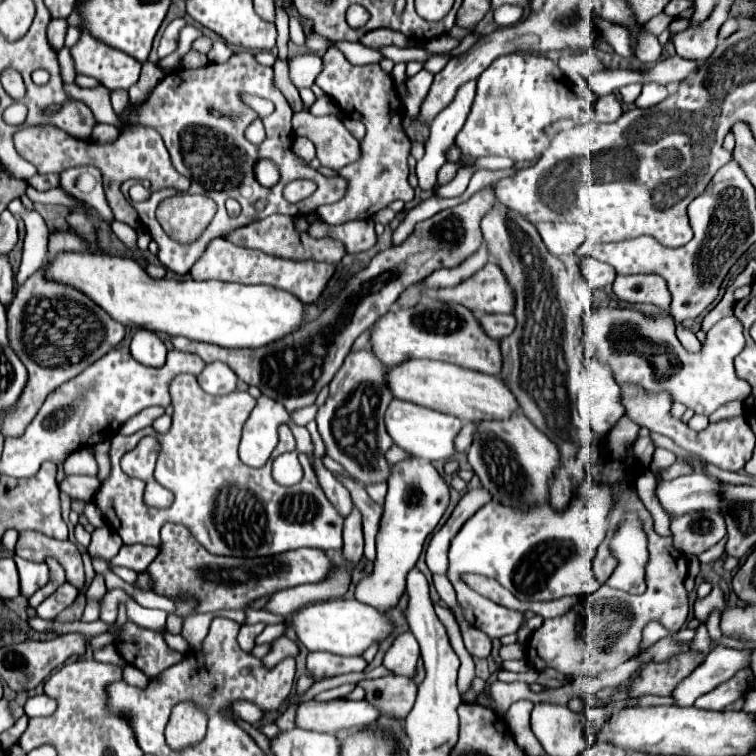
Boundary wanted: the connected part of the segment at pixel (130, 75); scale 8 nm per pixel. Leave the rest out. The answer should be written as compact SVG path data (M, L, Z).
M85 29L79 43L71 47L71 55L77 73L95 77L109 91L129 89L139 81L141 63L137 59L97 43Z

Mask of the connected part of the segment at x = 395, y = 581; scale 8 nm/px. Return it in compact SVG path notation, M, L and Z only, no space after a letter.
M409 457L391 465L387 483L389 489L383 505L385 517L381 519L381 531L377 535L377 563L373 573L355 589L355 597L361 603L379 607L379 611L389 611L397 605L405 591L407 573L415 567L425 539L433 533L449 505L449 487L429 461Z

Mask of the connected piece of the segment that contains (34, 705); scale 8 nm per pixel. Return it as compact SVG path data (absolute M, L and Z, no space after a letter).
M35 695L25 703L25 713L29 717L49 717L57 711L57 699L49 695Z

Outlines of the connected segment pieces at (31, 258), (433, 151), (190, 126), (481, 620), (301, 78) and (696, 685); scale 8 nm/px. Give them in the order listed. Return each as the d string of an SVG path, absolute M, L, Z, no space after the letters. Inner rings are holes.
M13 199L7 207L9 211L19 211L19 215L25 221L25 239L23 239L23 261L17 273L17 283L23 283L29 275L33 275L43 259L45 259L45 251L47 251L47 235L49 229L45 225L45 221L41 219L41 215L37 211L25 211L25 207L21 205L19 199Z
M477 80L467 81L459 87L455 99L451 105L437 115L433 121L433 127L429 131L429 139L425 143L425 155L421 161L417 161L417 177L419 177L419 187L423 191L431 191L437 183L437 173L439 169L447 163L447 151L455 143L457 133L461 131L471 103L474 101Z
M239 51L239 53L233 53L231 59L225 63L207 63L201 69L175 69L175 71L177 73L169 73L167 77L163 77L159 81L159 85L151 91L149 99L143 105L129 104L127 109L122 112L122 114L127 114L126 117L119 116L124 123L124 129L130 123L155 127L165 141L165 147L171 155L171 163L173 163L175 171L191 181L189 193L203 193L203 195L211 197L219 207L213 221L209 223L209 227L193 243L179 243L179 241L171 239L169 235L165 235L163 227L155 219L157 203L169 195L175 195L177 189L159 189L159 191L151 189L151 197L147 201L133 203L133 207L139 213L141 225L149 231L151 239L159 245L157 257L163 267L167 267L169 271L173 271L177 275L185 275L189 271L189 267L195 263L195 259L201 257L201 251L205 251L209 241L219 237L225 231L245 227L245 225L249 225L257 219L265 219L273 213L283 213L283 215L291 215L291 217L311 215L311 213L315 213L315 209L319 205L335 203L341 199L341 195L345 193L345 179L321 175L319 171L311 169L311 165L293 151L293 125L291 125L293 111L291 111L291 105L287 103L285 95L275 87L271 67L257 63L251 53ZM243 93L265 97L265 99L273 101L275 111L267 117L259 117L255 109L251 109L247 103L243 103L243 99L241 99ZM213 109L221 111L225 115L235 115L239 119L215 117L211 113ZM255 119L263 121L265 133L267 133L267 137L261 145L253 145L245 137L245 129ZM261 157L267 157L267 159L275 161L279 167L283 167L283 179L275 187L269 187L269 189L261 187L253 175L253 165ZM301 177L313 179L317 183L317 191L299 203L289 203L283 197L283 187L287 183L291 183L293 179L301 179ZM229 197L233 197L241 203L241 215L235 219L231 219L225 211L225 201Z
M591 479L577 491L573 503L565 513L553 511L549 505L533 507L533 511L517 511L513 507L501 507L489 501L481 507L467 525L455 535L449 549L447 577L457 591L457 601L465 613L465 619L477 629L485 631L491 639L515 633L521 627L523 615L509 611L473 591L465 581L465 573L477 573L493 577L517 599L551 601L565 595L581 593L581 583L573 585L573 579L593 575L591 563L599 543L605 537L607 515L615 495L607 487L597 487Z
M303 53L289 59L289 67L291 67L291 81L299 89L299 87L311 87L315 79L321 75L325 63L317 53Z
M715 645L703 663L673 689L671 697L675 699L675 705L693 705L695 699L735 677L737 671L747 669L751 665L751 655L753 649L731 649L725 645Z

